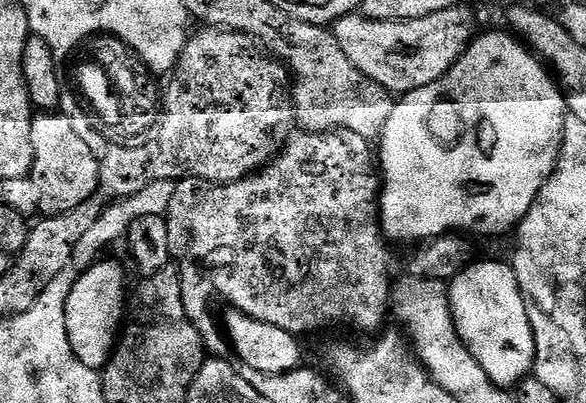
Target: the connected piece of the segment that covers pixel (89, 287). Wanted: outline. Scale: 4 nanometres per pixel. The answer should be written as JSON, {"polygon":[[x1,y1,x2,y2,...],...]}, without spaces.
{"polygon":[[98,260,88,268,72,287,65,306,68,340,72,351,83,365,95,372,104,370,119,341,127,309,125,271,115,261]]}

